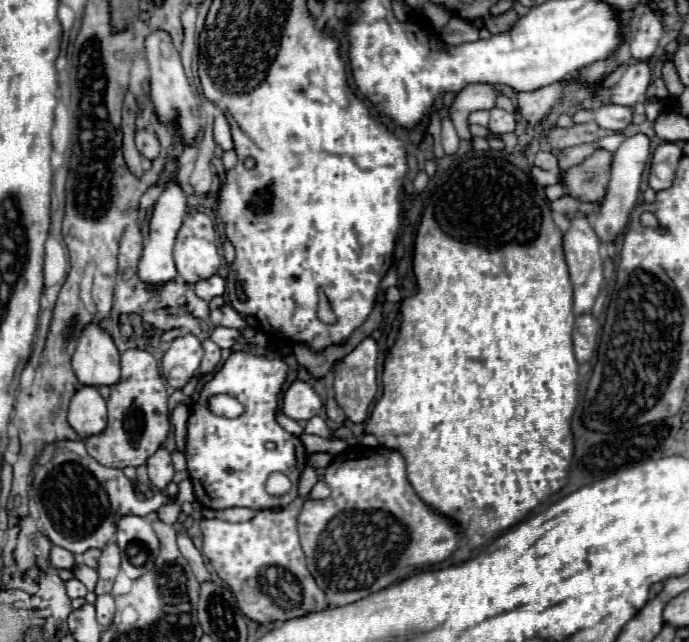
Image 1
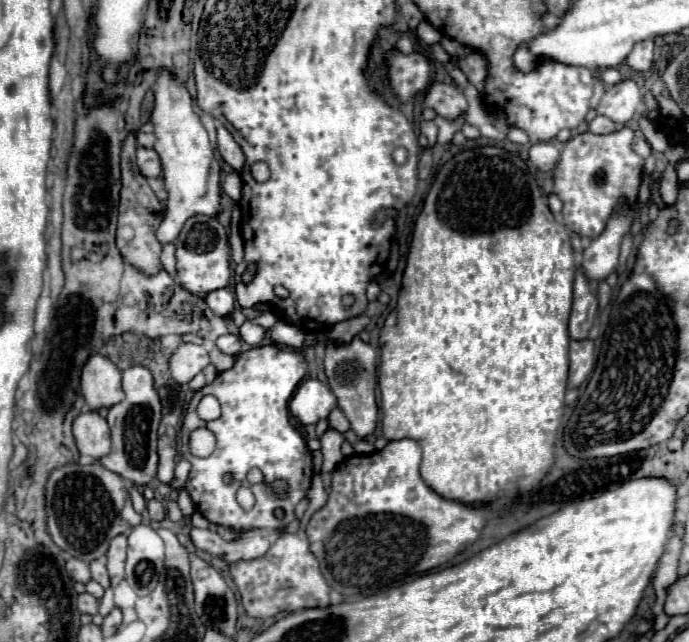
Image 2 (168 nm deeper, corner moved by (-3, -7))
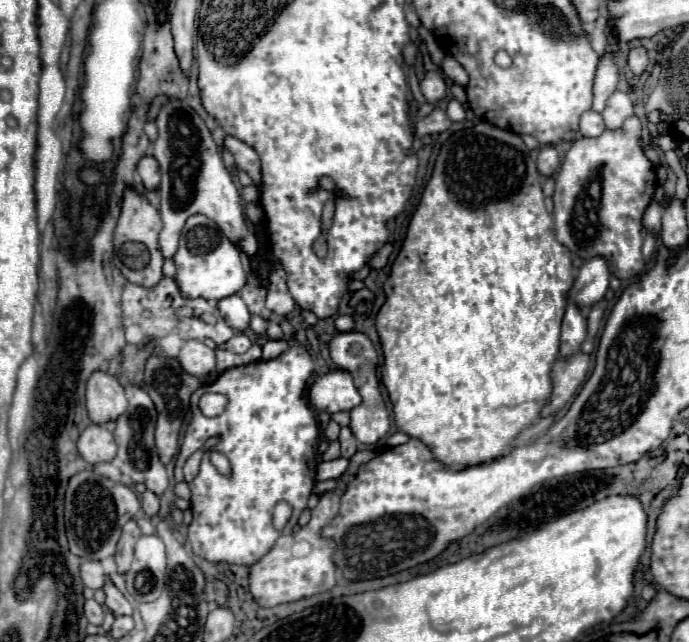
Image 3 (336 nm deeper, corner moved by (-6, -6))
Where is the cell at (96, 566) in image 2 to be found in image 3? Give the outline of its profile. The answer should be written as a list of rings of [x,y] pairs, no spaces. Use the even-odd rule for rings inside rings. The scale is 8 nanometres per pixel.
[[[106,579],[106,583],[104,583],[102,589],[106,593],[106,605],[108,605],[108,609],[112,609],[116,615],[132,615],[134,607],[126,601],[126,597],[118,591],[118,587],[110,579]]]

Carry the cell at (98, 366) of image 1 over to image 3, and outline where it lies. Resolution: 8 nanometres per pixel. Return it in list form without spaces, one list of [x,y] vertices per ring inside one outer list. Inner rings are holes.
[[[94,371],[86,385],[86,409],[92,423],[116,419],[126,411],[126,407],[128,399],[120,381],[106,371]]]

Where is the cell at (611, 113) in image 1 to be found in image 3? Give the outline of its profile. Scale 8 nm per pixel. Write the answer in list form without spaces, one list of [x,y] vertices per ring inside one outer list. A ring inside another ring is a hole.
[[[586,111],[582,117],[580,117],[580,133],[582,135],[588,135],[588,137],[596,137],[596,135],[602,135],[606,129],[604,125],[604,119],[600,113],[596,111]]]

